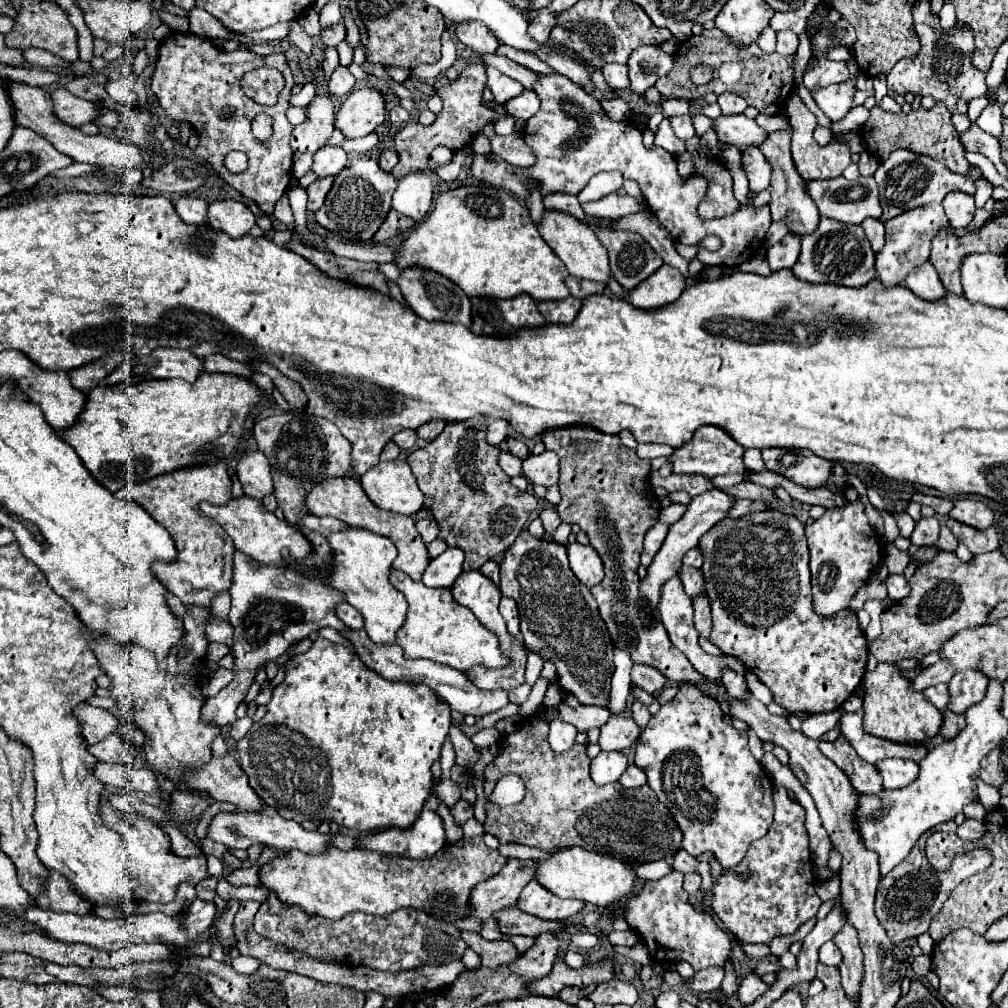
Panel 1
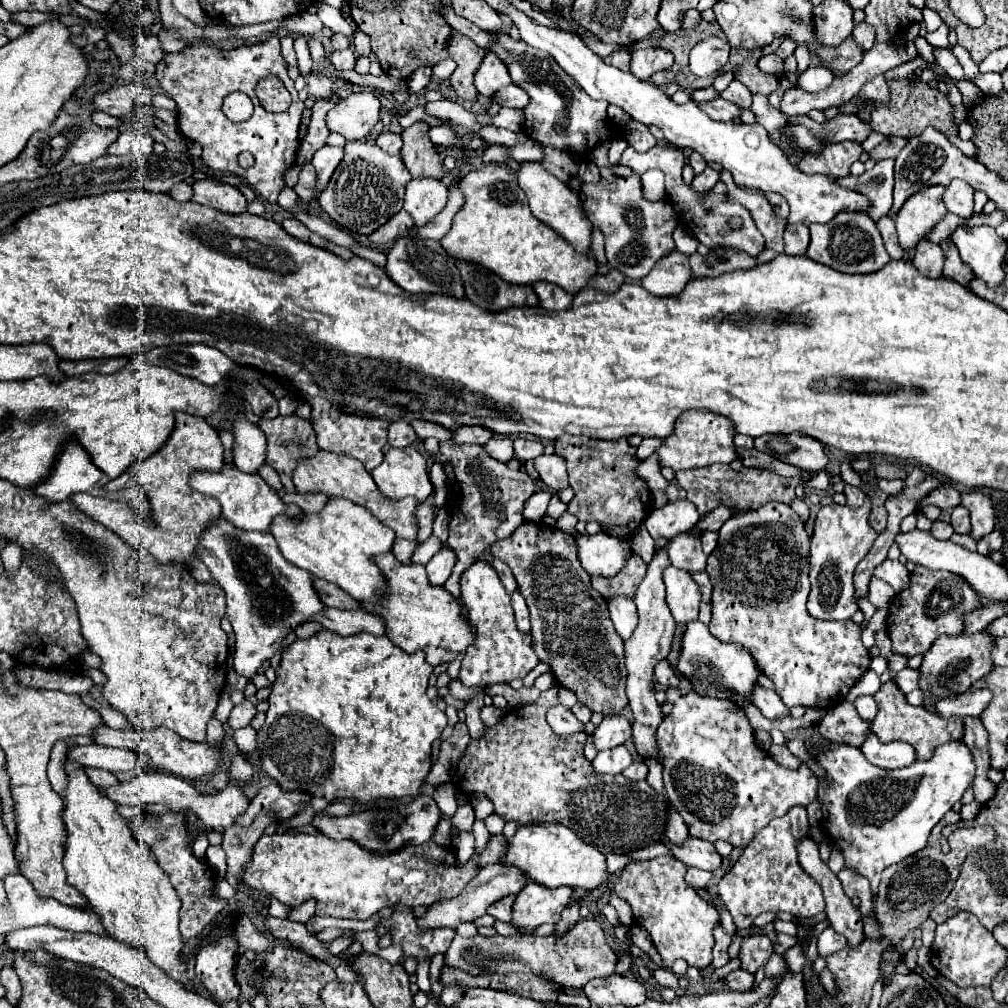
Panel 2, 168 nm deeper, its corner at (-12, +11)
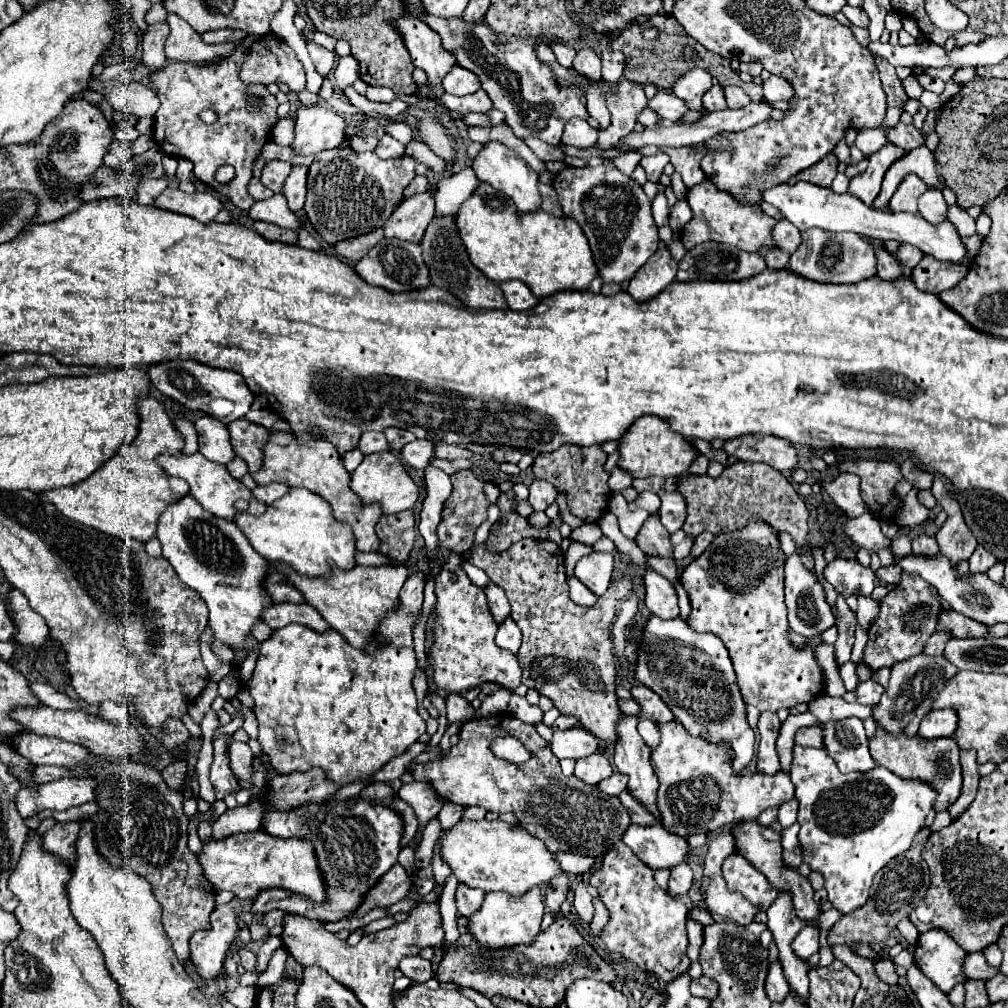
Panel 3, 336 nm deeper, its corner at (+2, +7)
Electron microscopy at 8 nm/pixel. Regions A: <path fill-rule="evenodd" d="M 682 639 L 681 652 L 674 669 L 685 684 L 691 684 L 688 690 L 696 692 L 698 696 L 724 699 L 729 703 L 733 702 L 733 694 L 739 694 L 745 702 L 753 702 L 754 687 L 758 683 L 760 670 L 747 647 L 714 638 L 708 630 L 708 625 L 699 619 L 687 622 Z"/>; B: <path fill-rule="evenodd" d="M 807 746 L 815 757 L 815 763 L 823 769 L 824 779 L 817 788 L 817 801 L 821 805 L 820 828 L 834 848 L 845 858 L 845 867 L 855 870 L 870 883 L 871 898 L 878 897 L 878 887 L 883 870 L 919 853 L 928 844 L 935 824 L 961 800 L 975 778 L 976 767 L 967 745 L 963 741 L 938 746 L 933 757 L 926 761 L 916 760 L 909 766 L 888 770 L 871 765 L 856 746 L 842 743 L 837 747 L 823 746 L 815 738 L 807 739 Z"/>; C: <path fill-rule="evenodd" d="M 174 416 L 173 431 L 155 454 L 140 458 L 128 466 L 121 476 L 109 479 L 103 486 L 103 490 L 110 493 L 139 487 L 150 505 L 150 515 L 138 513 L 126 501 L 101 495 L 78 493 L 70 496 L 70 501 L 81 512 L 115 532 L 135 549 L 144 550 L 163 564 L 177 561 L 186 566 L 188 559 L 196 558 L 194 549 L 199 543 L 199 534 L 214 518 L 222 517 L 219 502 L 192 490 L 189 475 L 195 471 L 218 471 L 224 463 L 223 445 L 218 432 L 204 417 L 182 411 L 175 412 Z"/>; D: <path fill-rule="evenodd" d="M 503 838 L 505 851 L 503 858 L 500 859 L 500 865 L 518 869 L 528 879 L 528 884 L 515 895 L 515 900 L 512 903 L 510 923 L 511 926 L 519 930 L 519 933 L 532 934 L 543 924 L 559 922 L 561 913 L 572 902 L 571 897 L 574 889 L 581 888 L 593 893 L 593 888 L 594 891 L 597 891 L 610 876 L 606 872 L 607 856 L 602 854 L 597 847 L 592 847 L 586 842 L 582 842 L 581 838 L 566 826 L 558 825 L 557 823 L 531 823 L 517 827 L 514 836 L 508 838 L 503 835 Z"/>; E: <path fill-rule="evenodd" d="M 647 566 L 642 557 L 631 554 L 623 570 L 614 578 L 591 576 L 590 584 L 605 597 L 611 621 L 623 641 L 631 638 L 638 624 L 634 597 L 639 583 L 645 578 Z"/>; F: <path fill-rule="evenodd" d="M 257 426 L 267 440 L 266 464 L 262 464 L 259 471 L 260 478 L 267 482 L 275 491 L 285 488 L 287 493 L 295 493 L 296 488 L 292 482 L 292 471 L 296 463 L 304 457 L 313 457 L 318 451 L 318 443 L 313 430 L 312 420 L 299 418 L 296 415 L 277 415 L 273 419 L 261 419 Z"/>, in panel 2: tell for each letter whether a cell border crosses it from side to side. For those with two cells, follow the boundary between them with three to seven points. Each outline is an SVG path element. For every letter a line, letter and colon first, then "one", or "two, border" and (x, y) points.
A: one
B: one
C: one
D: two, border (528, 881), (534, 881), (537, 884), (551, 888), (566, 885), (573, 889)
E: two, border (633, 597), (624, 594), (612, 594), (605, 598)
F: two, border (266, 462), (276, 473), (283, 487)

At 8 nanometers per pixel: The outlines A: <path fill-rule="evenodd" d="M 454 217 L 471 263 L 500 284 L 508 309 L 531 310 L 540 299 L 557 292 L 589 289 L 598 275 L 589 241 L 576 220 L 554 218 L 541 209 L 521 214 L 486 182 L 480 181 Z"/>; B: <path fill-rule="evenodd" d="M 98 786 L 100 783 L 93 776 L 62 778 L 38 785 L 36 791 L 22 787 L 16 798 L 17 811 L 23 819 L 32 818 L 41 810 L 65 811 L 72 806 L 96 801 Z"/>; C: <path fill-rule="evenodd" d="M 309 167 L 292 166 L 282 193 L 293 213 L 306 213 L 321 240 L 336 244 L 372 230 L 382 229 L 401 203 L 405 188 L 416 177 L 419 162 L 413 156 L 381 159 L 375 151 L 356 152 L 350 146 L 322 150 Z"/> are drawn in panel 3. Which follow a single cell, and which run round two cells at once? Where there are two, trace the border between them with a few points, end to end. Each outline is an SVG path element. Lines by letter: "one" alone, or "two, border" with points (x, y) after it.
A: two, border (500, 284), (508, 279), (520, 279), (540, 298)
B: one
C: two, border (308, 167), (306, 189), (303, 211)

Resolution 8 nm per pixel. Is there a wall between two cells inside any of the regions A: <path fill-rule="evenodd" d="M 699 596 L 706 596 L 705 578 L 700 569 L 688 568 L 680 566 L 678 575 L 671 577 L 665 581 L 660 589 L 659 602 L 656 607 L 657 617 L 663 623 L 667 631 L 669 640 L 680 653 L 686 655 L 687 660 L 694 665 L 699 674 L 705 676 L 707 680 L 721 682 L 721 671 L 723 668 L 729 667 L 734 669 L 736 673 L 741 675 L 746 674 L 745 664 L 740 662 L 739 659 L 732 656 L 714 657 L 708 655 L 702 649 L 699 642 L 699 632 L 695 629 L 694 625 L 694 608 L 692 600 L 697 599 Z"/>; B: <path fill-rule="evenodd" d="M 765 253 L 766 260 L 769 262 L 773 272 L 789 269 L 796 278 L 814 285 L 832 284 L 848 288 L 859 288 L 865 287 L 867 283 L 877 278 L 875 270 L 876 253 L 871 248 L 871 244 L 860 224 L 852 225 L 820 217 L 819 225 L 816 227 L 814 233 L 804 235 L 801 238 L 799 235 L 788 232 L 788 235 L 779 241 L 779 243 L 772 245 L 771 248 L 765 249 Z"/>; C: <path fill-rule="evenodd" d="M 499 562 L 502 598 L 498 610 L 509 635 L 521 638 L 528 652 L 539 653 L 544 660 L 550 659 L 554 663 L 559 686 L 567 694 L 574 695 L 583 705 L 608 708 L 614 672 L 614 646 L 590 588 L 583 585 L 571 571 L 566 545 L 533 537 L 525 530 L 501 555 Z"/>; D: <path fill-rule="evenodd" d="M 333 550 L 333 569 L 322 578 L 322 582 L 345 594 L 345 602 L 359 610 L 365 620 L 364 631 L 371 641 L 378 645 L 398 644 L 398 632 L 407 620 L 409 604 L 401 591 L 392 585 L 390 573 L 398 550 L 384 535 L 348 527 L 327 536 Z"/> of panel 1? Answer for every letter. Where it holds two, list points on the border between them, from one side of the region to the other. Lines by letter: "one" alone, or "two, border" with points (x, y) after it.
A: two, border (677, 576), (682, 582), (683, 590), (692, 599)
B: two, border (802, 238), (800, 240), (799, 254), (790, 267), (791, 269)
C: two, border (502, 596), (510, 596), (516, 603), (520, 618), (519, 633), (521, 637)
D: one

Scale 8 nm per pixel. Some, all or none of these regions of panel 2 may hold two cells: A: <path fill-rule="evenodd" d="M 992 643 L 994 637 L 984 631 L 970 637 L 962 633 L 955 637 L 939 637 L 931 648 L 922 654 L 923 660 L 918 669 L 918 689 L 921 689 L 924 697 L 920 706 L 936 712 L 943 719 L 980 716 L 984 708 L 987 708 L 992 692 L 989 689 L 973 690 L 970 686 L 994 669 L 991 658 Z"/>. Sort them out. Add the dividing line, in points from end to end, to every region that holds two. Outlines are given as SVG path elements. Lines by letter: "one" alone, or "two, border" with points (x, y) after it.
A: two, border (969, 689), (942, 697), (934, 705), (934, 710)

